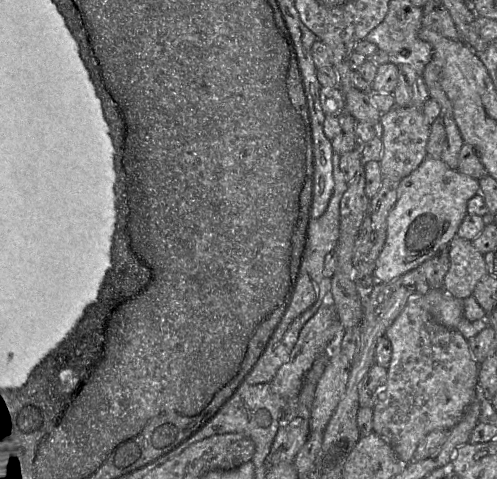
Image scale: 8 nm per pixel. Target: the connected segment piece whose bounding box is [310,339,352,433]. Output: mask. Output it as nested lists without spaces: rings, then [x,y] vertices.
[[[338,339],[333,340],[334,359],[326,367],[315,390],[311,408],[310,430],[324,432],[345,392],[352,363],[342,353]]]

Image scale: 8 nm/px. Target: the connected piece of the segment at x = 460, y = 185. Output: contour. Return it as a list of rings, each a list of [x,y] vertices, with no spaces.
[[[428,155],[398,183],[397,201],[387,217],[387,237],[375,261],[375,280],[393,281],[446,248],[457,237],[457,230],[467,215],[469,199],[478,192],[479,179],[451,169]]]

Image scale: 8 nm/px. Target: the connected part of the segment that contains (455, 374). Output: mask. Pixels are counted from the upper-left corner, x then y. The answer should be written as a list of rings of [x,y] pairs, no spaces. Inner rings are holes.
[[[413,295],[411,296],[404,309],[397,316],[394,322],[386,330],[384,337],[386,337],[392,346],[392,356],[387,367],[387,381],[384,388],[378,393],[375,403],[372,407],[373,410],[373,432],[382,437],[395,451],[398,458],[404,463],[414,461],[414,453],[419,442],[433,430],[450,430],[456,424],[458,424],[463,418],[466,409],[471,404],[475,397],[475,390],[478,384],[479,363],[475,360],[469,347],[469,341],[463,337],[455,329],[447,328],[433,319],[428,309],[426,308],[425,295]]]

